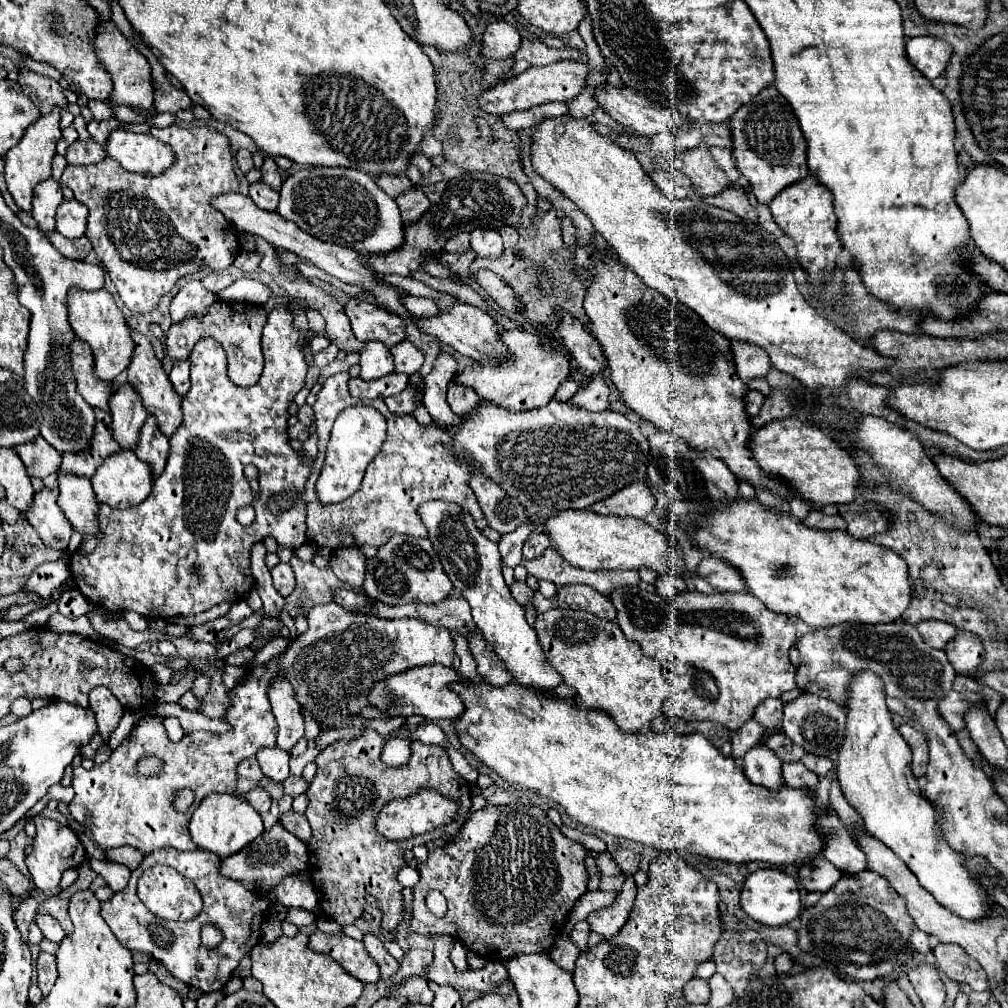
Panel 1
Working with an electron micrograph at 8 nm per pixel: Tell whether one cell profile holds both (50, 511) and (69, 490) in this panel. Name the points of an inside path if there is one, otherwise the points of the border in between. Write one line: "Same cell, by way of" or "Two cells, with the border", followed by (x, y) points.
Two cells, with the border (57, 490), (58, 506), (60, 506), (62, 512), (64, 512), (65, 514), (65, 517), (68, 518), (70, 524), (73, 527)

